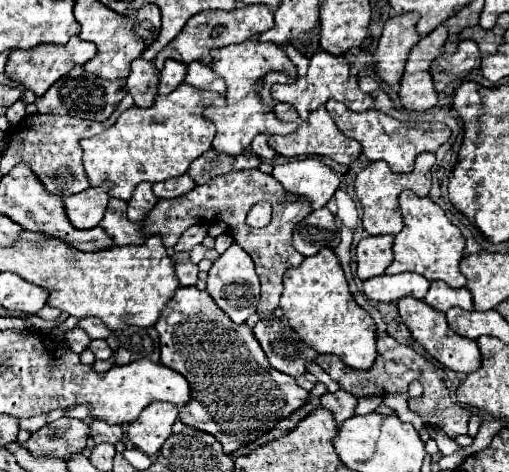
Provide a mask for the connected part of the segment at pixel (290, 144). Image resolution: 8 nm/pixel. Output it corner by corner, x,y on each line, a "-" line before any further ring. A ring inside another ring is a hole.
276,103
274,105
274,113
280,121
298,121
298,129
290,135
272,135
268,139
268,145
282,157
288,157
288,159
294,159
294,157
304,157
304,155
314,155
314,157
330,157
334,159
336,163
342,163
342,165
352,165
358,155
362,153
362,147
358,145
358,141
346,137
334,123
334,119
330,117
330,113
320,107
316,109
314,113
310,113
310,119
308,121
302,121
296,113
296,109
288,103

